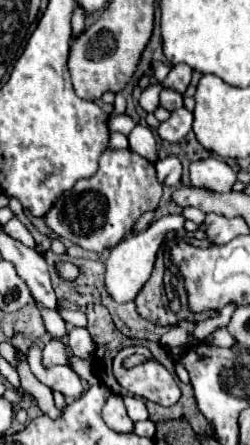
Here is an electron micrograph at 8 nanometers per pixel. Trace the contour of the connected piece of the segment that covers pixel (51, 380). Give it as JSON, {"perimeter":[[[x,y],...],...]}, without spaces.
{"perimeter":[[[31,346],[29,354],[27,354],[31,372],[37,376],[37,380],[41,380],[45,386],[61,392],[65,398],[79,398],[85,388],[81,384],[81,378],[77,376],[77,372],[71,366],[53,366],[53,368],[43,368],[41,366],[41,350],[37,346]]]}

